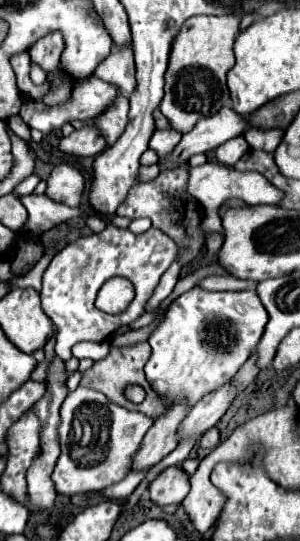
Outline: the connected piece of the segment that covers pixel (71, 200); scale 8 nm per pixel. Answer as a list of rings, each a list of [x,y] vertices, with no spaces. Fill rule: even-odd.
[[[62,163],[52,169],[48,177],[46,195],[52,201],[64,203],[68,207],[78,207],[84,197],[84,177],[80,169],[72,167],[70,163]]]

